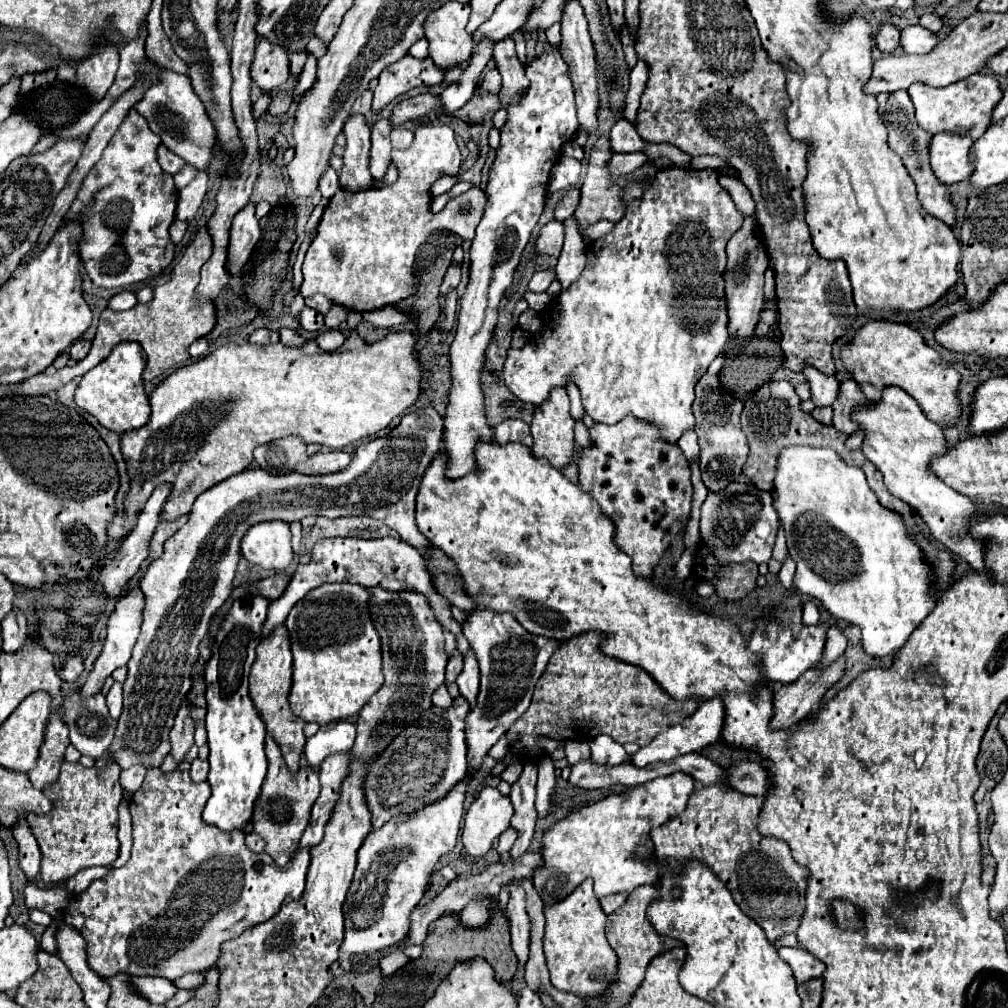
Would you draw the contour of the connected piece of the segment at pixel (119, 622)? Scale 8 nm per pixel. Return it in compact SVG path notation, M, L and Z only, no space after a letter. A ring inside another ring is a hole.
M131 580L129 584L131 584L129 594L119 600L115 612L111 614L111 618L109 618L109 622L107 622L107 638L105 638L105 646L103 646L103 650L101 650L101 656L97 658L97 662L95 662L91 674L87 676L87 682L85 682L85 684L81 686L81 690L79 690L83 698L89 698L89 696L97 694L97 692L103 688L105 678L111 676L115 668L127 666L127 662L129 662L131 648L133 648L133 644L135 644L135 640L137 640L137 628L139 628L139 624L141 624L141 590L139 590L139 580Z

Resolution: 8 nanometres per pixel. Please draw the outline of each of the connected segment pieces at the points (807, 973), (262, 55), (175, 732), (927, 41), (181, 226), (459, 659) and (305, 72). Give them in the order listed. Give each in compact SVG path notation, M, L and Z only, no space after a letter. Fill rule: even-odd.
M779 948L779 956L791 966L793 976L797 978L797 982L805 982L811 978L819 978L825 972L825 964L815 958L811 952L803 950L803 948Z
M261 38L255 52L255 62L251 68L255 84L263 92L285 84L289 80L289 54L283 46L271 44L267 38Z
M181 706L177 712L177 718L175 718L175 726L169 732L169 742L171 742L169 756L173 760L177 760L177 762L185 760L185 754L193 746L193 730L195 730L195 724L193 724L193 720L189 720L187 708Z
M913 24L901 30L901 38L899 38L899 46L905 54L925 54L931 52L933 46L937 44L937 36L933 32L929 32L927 28Z
M175 219L174 223L172 223L169 233L170 233L170 238L174 244L178 244L181 242L184 234L186 233L186 230L188 228L187 223L181 223L183 221L179 219Z
M455 650L455 652L453 652L453 656L451 656L451 658L449 658L449 662L447 662L445 682L447 682L447 684L455 682L455 680L457 680L457 676L461 674L461 668L463 668L463 656Z
M309 53L304 68L295 82L294 95L301 96L312 87L316 78L316 71L317 59Z

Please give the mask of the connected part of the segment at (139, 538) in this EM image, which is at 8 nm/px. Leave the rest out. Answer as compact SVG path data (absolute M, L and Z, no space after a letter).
M163 484L151 494L151 498L147 500L147 504L139 514L135 530L121 544L119 554L113 560L109 560L109 564L105 564L99 582L103 584L109 596L119 594L121 588L131 580L131 576L137 572L137 568L141 568L143 560L147 558L147 544L159 524L159 512L169 492L171 484Z

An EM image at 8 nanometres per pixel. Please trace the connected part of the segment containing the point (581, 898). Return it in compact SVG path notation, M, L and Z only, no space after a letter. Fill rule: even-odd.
M587 878L565 900L547 906L543 912L547 918L543 950L551 972L551 984L561 992L573 992L583 998L601 998L615 982L619 962L605 936L607 916L599 904L599 898L593 894L593 880Z

